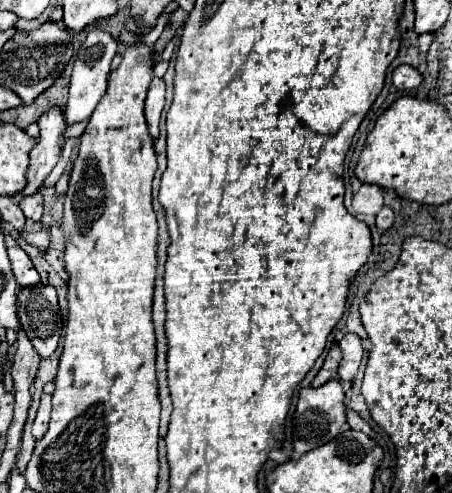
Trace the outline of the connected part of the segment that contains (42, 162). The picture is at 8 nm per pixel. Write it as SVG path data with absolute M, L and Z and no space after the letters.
M58 104L50 106L38 118L38 126L40 126L40 138L36 140L36 146L30 152L30 168L26 176L28 184L20 192L20 196L34 194L42 186L44 178L50 174L54 164L58 162L64 144L64 130L66 130L64 110Z

